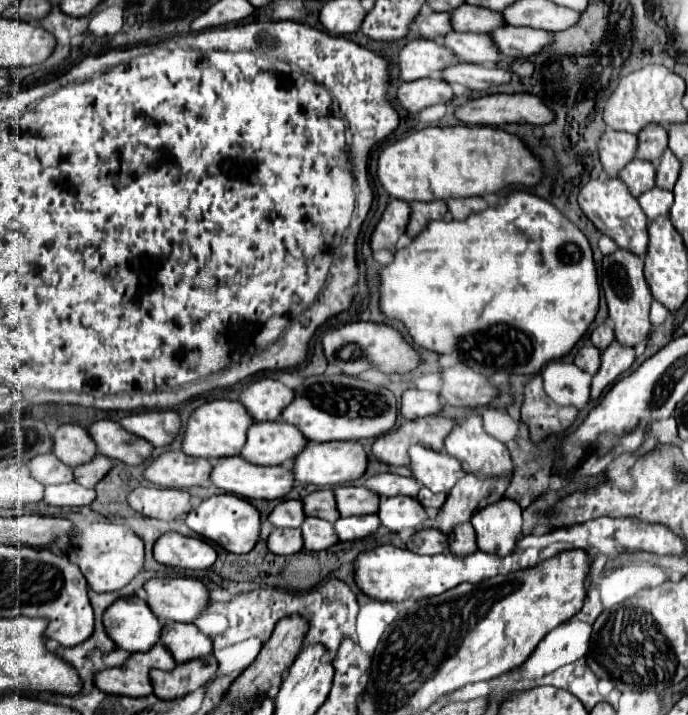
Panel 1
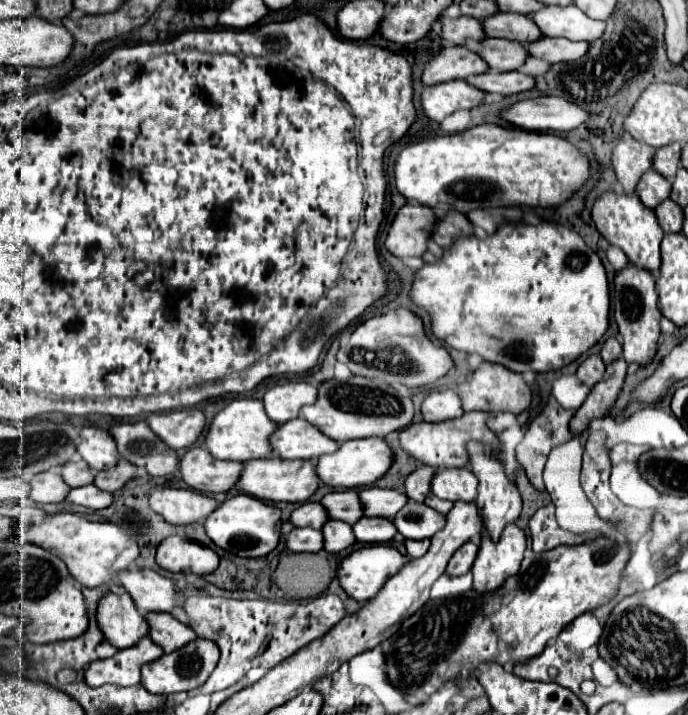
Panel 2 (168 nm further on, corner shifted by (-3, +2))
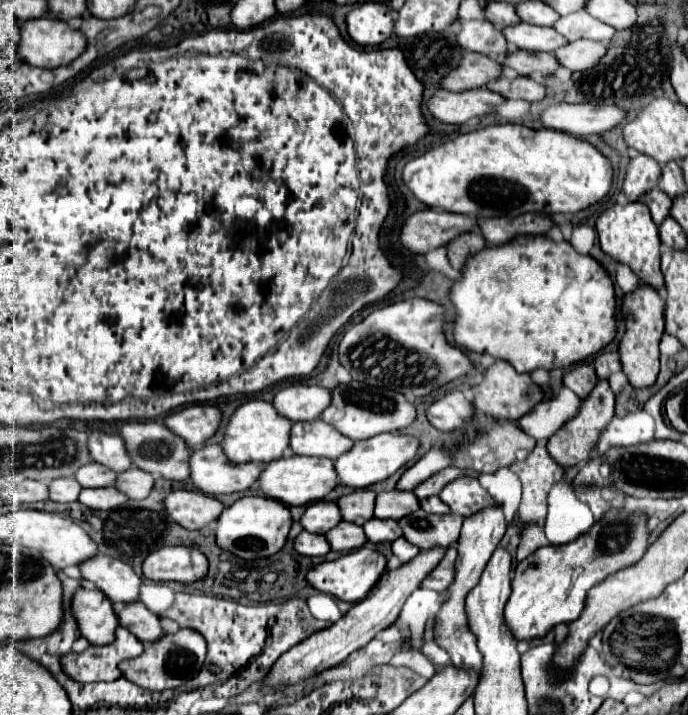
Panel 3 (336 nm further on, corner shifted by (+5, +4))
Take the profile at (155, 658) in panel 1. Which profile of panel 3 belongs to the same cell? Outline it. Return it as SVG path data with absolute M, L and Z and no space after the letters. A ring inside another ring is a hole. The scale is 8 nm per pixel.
M118 628L116 630L116 640L112 644L106 646L88 646L84 652L76 654L76 652L68 652L62 656L60 664L62 670L86 684L86 682L112 682L116 678L120 678L120 670L118 664L122 660L140 656L142 652L142 642L136 640L136 636L132 636L132 632L128 632L126 628Z

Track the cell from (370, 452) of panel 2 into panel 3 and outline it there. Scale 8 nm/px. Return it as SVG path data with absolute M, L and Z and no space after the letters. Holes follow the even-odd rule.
M378 434L368 440L360 440L354 444L354 448L346 454L342 454L336 462L334 468L338 472L340 484L350 486L350 488L368 488L376 482L382 482L390 478L396 470L400 470L404 464L408 464L420 448L420 440L414 436L406 434Z

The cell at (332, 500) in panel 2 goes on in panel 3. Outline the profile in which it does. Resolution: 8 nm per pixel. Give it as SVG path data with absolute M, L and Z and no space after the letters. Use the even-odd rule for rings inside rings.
M354 490L352 494L342 496L338 500L338 506L346 522L362 526L364 520L372 520L374 516L374 502L376 502L374 490Z

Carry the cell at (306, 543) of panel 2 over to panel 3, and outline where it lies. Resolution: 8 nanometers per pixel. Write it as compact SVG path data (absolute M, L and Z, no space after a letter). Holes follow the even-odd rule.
M300 532L298 538L294 540L296 552L302 556L326 556L330 552L328 540L324 540L324 534L310 534L310 532Z

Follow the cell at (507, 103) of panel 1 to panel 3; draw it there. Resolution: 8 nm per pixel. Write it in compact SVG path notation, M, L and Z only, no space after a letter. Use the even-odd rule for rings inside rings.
M552 104L544 114L544 126L572 136L604 134L626 120L622 108L606 104Z

